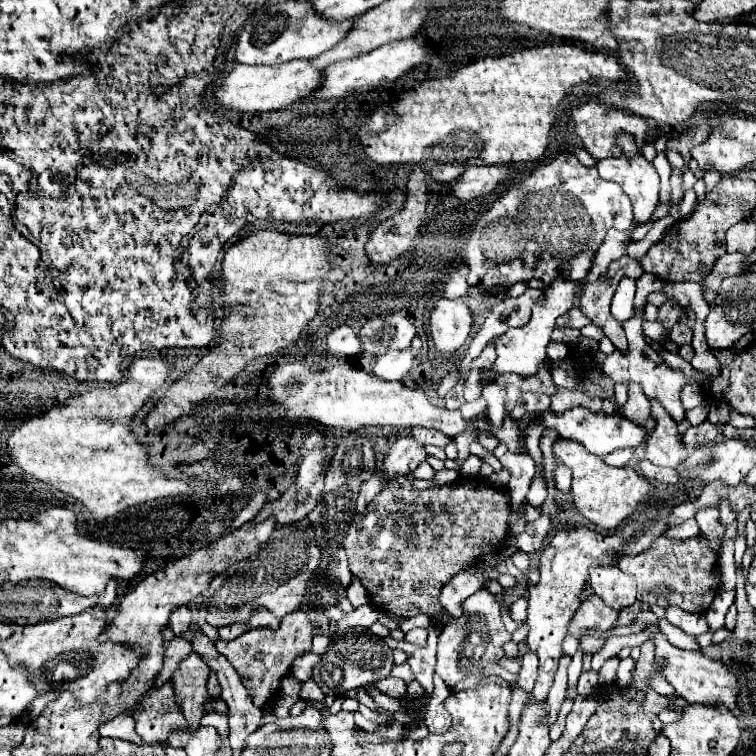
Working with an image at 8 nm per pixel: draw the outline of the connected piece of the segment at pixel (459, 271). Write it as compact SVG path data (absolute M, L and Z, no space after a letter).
M465 265L456 268L453 272L454 274L451 275L453 282L446 281L443 296L451 300L465 296L470 288L466 280L468 272L468 268Z

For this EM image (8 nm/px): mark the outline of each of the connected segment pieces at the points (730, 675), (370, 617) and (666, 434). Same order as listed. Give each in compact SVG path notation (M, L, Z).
M654 624L646 626L652 632L652 640L656 644L656 664L660 666L660 674L674 686L674 690L686 698L688 704L710 704L710 706L726 706L734 716L740 716L742 710L738 708L738 696L742 688L742 680L736 672L732 672L720 660L712 660L702 652L688 652L672 646L664 634Z
M366 604L358 610L352 610L350 614L346 614L337 624L337 629L362 626L362 628L370 628L376 622L376 610L372 604Z
M650 400L652 416L656 418L656 428L646 442L646 458L656 466L678 468L686 458L688 450L682 444L682 436L676 430L676 422L662 408L660 402Z

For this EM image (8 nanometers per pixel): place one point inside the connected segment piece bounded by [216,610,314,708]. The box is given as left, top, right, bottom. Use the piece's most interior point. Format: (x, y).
(262, 658)

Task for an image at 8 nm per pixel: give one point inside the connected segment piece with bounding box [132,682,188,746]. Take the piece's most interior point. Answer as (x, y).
(159, 716)

